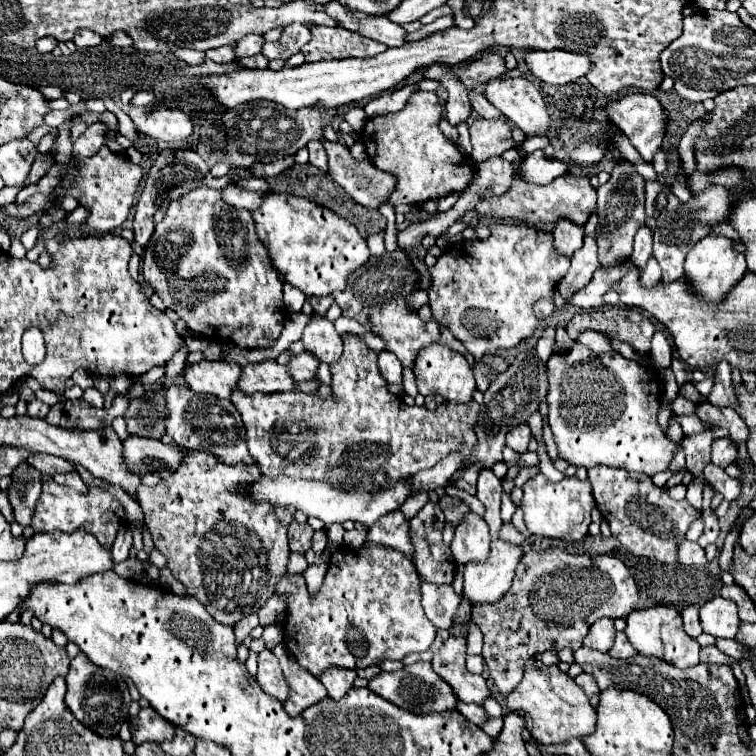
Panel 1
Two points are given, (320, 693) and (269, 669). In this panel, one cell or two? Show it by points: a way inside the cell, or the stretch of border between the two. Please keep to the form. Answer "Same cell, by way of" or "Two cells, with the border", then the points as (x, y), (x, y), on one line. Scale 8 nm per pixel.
Two cells, with the border (273, 650), (274, 655), (276, 655), (277, 660), (281, 665), (289, 689), (288, 699), (286, 699), (286, 702), (283, 704)

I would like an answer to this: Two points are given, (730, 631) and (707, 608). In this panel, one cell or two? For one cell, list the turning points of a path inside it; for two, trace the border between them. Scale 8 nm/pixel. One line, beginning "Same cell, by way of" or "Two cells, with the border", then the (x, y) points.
Same cell, by way of (712, 622)

